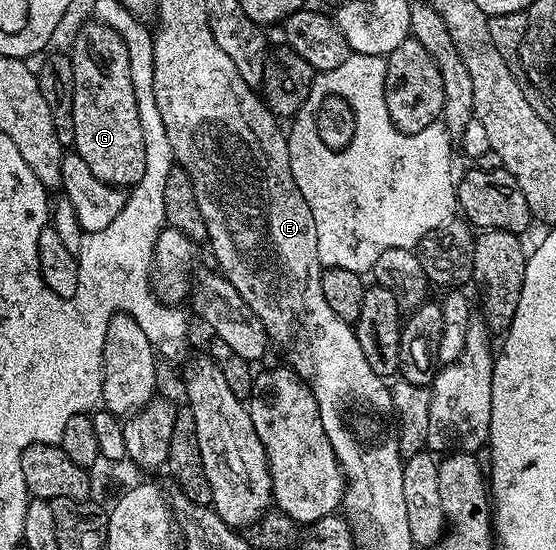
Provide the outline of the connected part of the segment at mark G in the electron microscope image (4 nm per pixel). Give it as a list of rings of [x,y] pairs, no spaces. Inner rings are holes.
[[[87,25],[75,37],[69,48],[73,67],[73,135],[74,152],[85,159],[85,167],[107,185],[130,187],[145,175],[145,135],[141,131],[141,115],[137,115],[137,95],[133,95],[133,81],[129,71],[129,55],[121,35],[108,25]]]

